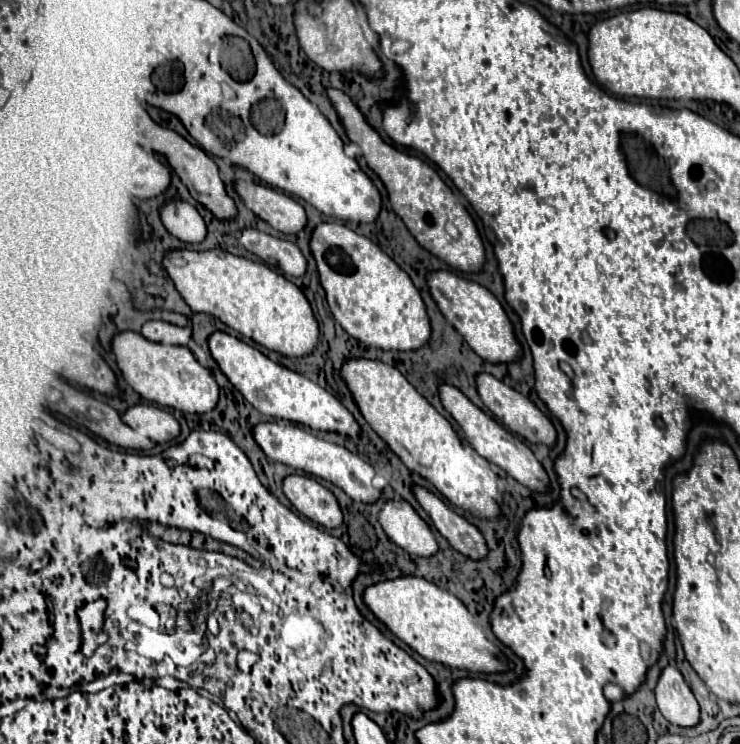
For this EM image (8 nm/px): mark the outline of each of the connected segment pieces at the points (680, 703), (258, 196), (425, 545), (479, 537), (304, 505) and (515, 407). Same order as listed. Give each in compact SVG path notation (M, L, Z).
M668 665L658 679L656 703L672 725L694 727L700 723L700 705L674 665Z
M236 181L236 191L242 201L266 223L282 233L298 233L306 227L308 217L304 207L282 191L274 191L264 185L256 185L254 181Z
M388 501L380 513L380 525L404 551L418 555L418 557L430 557L438 551L438 541L432 535L430 525L414 511L414 507L408 501Z
M424 489L424 501L422 503L424 503L424 509L428 511L428 515L432 517L436 529L448 539L448 543L456 551L460 551L462 555L466 555L474 561L486 559L486 555L488 555L486 539L472 523L468 523L458 513L454 513L434 493L430 493L426 489Z
M290 475L284 479L284 493L290 503L310 521L334 529L342 525L342 509L330 489L308 475Z
M478 375L476 377L476 383L478 383L478 393L480 393L480 399L482 403L516 435L526 442L534 444L546 445L546 447L554 447L556 445L556 439L558 439L558 433L556 433L556 427L552 425L552 421L528 399L524 397L522 393L514 391L510 385L506 385L504 381L498 381L496 377L492 375Z

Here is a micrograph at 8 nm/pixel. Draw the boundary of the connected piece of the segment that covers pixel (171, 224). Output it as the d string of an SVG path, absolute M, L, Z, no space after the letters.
M176 201L174 209L176 217L174 221L168 221L168 233L182 243L202 243L206 239L206 223L196 211L196 207L186 201Z

